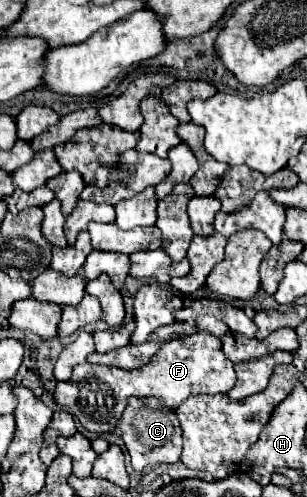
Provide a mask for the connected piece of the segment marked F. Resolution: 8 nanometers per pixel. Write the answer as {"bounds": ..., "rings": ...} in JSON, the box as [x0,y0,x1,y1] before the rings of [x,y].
{"bounds":[54,332,236,434],"rings":[[[198,332],[186,338],[176,338],[166,342],[156,356],[152,356],[146,368],[138,370],[118,370],[100,364],[78,364],[72,370],[68,382],[58,382],[54,390],[54,400],[74,414],[82,426],[92,434],[114,432],[128,398],[158,398],[166,408],[178,408],[186,398],[194,394],[226,394],[234,386],[236,374],[234,364],[226,360],[222,352],[222,342],[208,332]]]}

